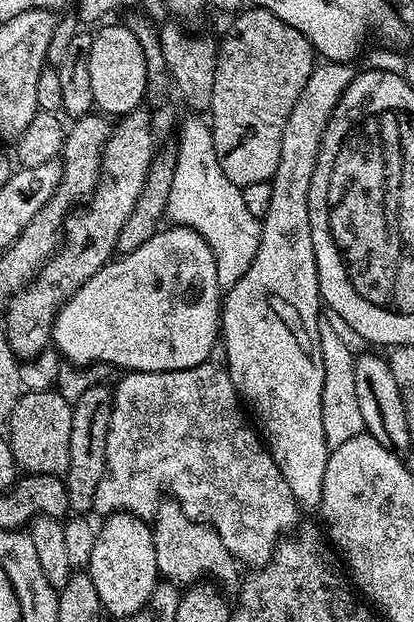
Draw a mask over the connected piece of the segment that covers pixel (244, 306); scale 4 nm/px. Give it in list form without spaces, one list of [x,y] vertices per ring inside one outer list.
[[[323,62],[315,66],[308,77],[308,85],[300,89],[300,97],[296,97],[296,105],[292,105],[292,113],[288,113],[288,121],[284,125],[280,165],[276,165],[274,178],[269,182],[272,205],[268,205],[268,213],[260,220],[262,236],[256,257],[252,257],[248,273],[244,273],[240,281],[225,292],[220,308],[220,347],[226,350],[225,369],[252,419],[254,414],[253,422],[270,456],[276,461],[284,481],[288,481],[288,489],[292,489],[292,497],[302,509],[317,508],[321,504],[324,469],[331,453],[324,437],[322,394],[326,370],[322,360],[322,338],[318,332],[320,296],[312,225],[308,221],[308,189],[312,185],[312,173],[316,169],[324,129],[356,74],[355,68],[352,68],[344,63]]]

